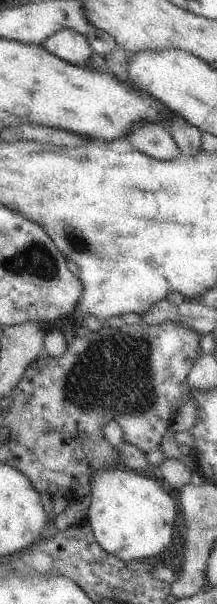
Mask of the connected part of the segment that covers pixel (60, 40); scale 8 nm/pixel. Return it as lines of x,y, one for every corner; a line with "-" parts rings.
71,28
55,32
43,42
42,47
73,65
86,64
93,53
87,36

